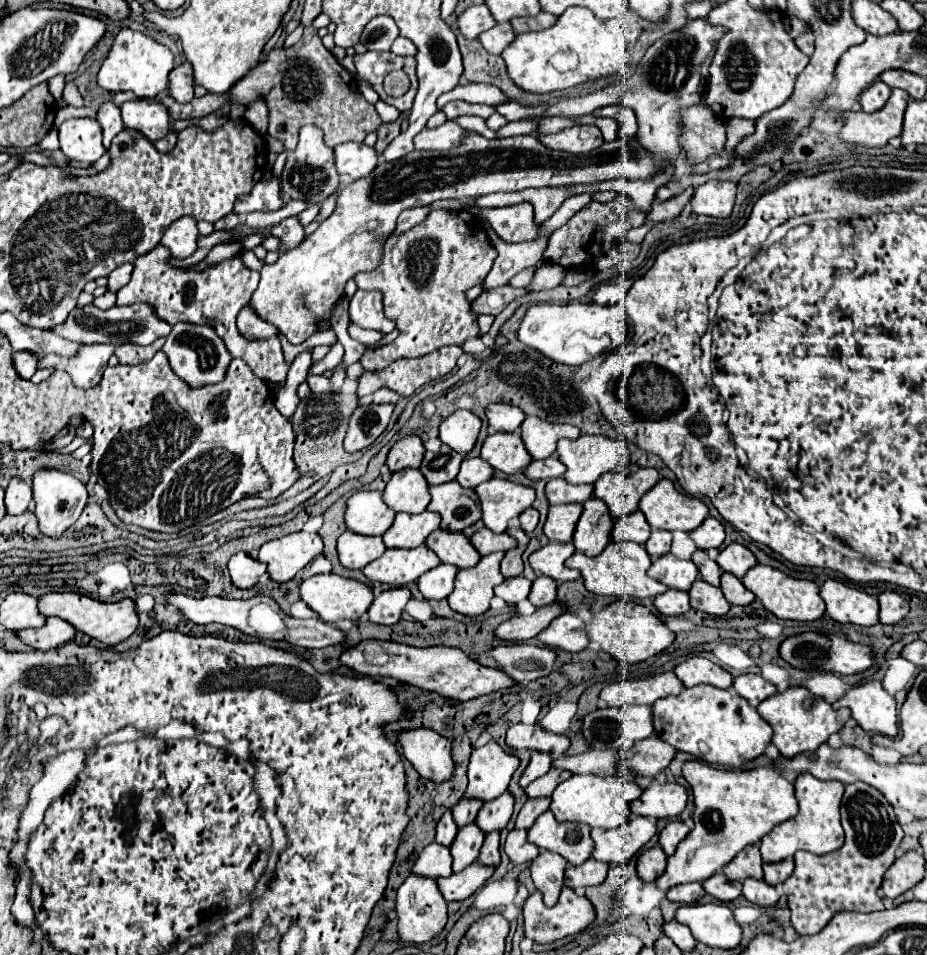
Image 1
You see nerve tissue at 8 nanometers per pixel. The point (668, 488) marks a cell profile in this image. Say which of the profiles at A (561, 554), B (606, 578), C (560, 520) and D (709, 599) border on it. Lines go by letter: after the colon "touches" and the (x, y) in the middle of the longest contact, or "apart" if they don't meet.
A: apart
B: apart
C: apart
D: apart

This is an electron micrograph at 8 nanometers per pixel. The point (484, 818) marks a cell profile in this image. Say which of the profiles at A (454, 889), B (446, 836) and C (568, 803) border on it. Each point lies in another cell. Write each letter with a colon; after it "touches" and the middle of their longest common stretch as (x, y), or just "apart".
A: apart
B: apart
C: apart

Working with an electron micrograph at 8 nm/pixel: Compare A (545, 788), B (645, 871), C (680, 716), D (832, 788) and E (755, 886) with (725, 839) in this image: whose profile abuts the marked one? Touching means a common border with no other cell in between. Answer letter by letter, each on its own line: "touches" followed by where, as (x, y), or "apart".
A: apart
B: touches (664, 871)
C: touches (715, 765)
D: touches (788, 817)
E: apart

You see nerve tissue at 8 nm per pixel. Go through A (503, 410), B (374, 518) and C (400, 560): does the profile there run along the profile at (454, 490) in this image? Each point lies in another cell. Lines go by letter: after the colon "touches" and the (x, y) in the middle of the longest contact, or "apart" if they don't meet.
A: apart
B: apart
C: apart

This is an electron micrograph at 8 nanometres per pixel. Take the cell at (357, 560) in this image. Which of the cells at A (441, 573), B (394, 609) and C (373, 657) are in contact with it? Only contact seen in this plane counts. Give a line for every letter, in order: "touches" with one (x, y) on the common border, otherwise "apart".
A: apart
B: apart
C: apart

